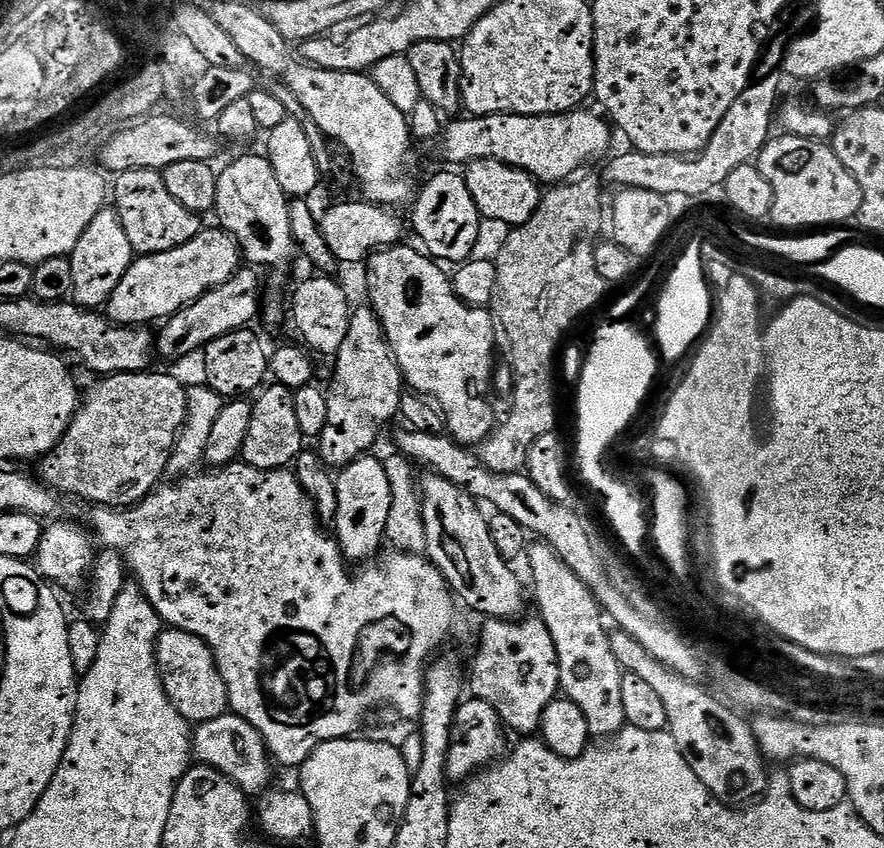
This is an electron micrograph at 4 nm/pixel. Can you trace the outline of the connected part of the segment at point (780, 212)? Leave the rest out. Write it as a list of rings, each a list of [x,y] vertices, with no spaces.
[[[789,134],[778,136],[769,139],[768,145],[761,150],[758,167],[762,178],[766,178],[766,182],[770,182],[770,188],[774,190],[772,207],[775,209],[776,220],[780,221],[780,225],[836,220],[856,211],[860,202],[860,192],[857,192],[857,186],[852,182],[850,170],[846,170],[846,166],[838,162],[838,158],[827,143]]]

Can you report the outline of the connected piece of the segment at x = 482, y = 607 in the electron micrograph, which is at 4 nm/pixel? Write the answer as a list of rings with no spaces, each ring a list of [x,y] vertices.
[[[428,474],[425,480],[423,477],[422,503],[426,530],[424,552],[448,581],[459,603],[481,612],[484,618],[519,617],[524,604],[524,588],[512,573],[513,565],[498,554],[498,546],[494,546],[494,538],[490,538],[485,513],[480,513],[481,505],[457,484],[435,474]]]

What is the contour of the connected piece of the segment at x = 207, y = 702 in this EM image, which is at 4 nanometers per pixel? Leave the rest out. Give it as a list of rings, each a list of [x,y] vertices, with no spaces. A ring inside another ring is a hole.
[[[165,627],[156,640],[156,665],[160,667],[160,677],[169,702],[185,720],[199,726],[229,711],[226,682],[218,670],[214,654],[202,638],[181,628]]]

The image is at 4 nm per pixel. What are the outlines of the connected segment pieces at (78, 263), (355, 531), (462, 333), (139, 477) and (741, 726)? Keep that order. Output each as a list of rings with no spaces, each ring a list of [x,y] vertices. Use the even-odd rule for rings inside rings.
[[[105,206],[86,226],[86,234],[78,238],[78,246],[74,246],[71,254],[72,262],[72,294],[71,299],[80,307],[89,310],[100,310],[114,294],[118,282],[122,282],[122,274],[132,264],[134,253],[130,246],[130,238],[126,238],[122,218],[115,207]]]
[[[365,454],[359,456],[353,464],[343,465],[339,469],[338,475],[336,476],[336,489],[338,490],[338,514],[334,523],[334,535],[340,545],[341,552],[344,553],[345,557],[353,558],[352,556],[372,556],[380,548],[380,543],[383,545],[386,540],[386,533],[388,531],[388,519],[390,518],[390,506],[392,505],[392,487],[390,486],[390,478],[386,474],[384,469],[384,460],[378,458],[375,460],[375,455]]]
[[[437,261],[426,262],[428,274],[418,274],[418,284],[422,288],[422,298],[416,304],[412,300],[412,292],[404,290],[400,296],[400,320],[396,320],[396,345],[392,354],[396,364],[404,376],[405,385],[413,393],[419,394],[435,402],[444,413],[446,428],[449,433],[454,429],[462,430],[459,443],[465,446],[476,446],[487,441],[497,427],[498,419],[488,405],[488,387],[492,384],[492,363],[496,360],[496,332],[498,336],[498,320],[491,316],[488,308],[471,308],[458,298],[452,289],[449,273]]]
[[[113,372],[79,405],[64,437],[53,446],[49,455],[43,457],[44,476],[47,487],[57,493],[89,500],[89,505],[123,510],[151,496],[165,479],[176,441],[188,419],[188,394],[185,385],[180,385],[164,372]]]
[[[619,630],[609,631],[610,650],[618,658],[621,669],[638,674],[662,698],[668,719],[667,731],[671,732],[682,758],[698,774],[698,782],[710,790],[710,794],[729,806],[748,806],[761,799],[768,791],[770,768],[760,752],[752,724],[744,721],[732,708],[727,708],[716,696],[711,696],[695,679],[679,676],[658,658],[654,658],[640,642],[630,634]]]

